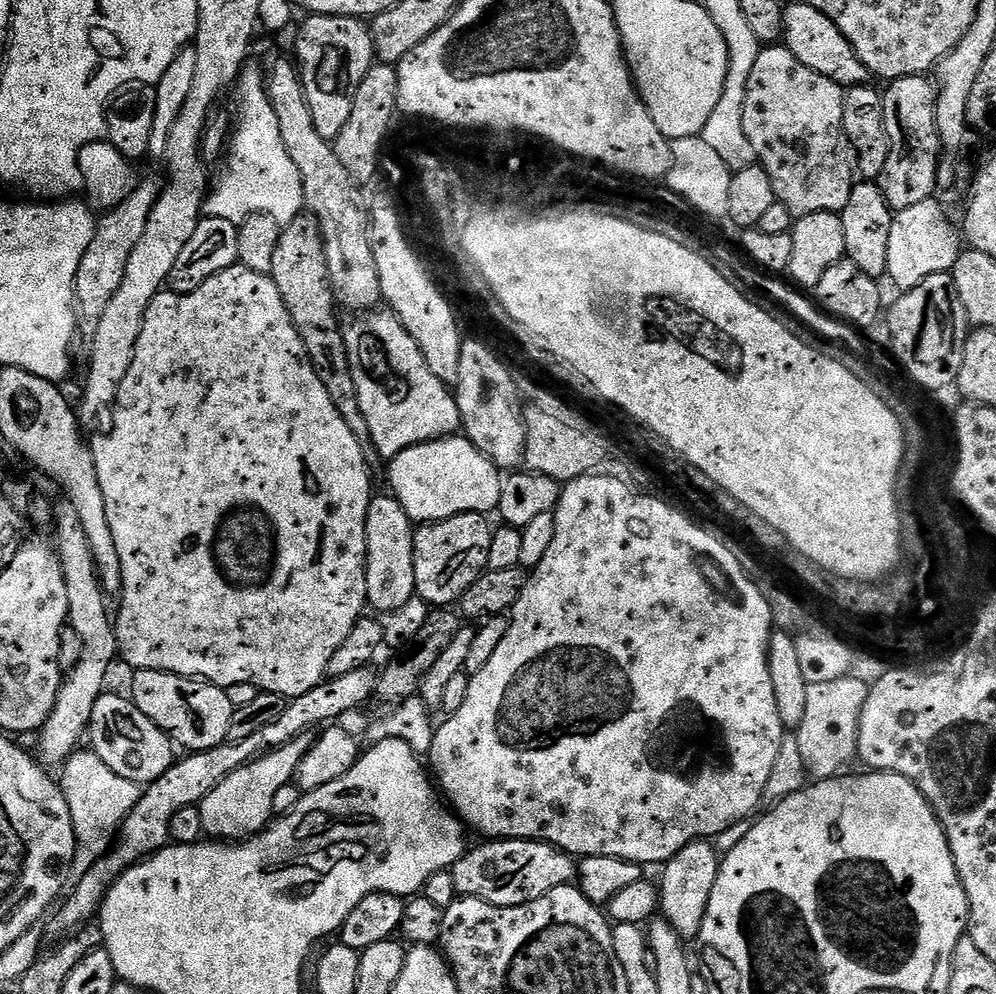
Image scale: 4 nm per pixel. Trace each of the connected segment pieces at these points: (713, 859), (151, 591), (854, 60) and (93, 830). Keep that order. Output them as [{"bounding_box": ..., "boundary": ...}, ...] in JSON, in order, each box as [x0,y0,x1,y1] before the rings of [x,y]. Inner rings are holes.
[{"bounding_box":[658,840,721,941],"boundary":[[[708,840],[690,842],[674,858],[670,858],[662,865],[664,872],[658,879],[660,890],[659,915],[685,941],[695,941],[702,930],[702,922],[706,918],[706,906],[710,902],[710,890],[714,890],[714,882],[718,882],[718,870],[721,857],[715,847]]]},{"bounding_box":[90,266,374,698],"boundary":[[[243,266],[227,268],[214,278],[202,282],[198,290],[193,292],[173,292],[161,290],[150,302],[146,310],[146,318],[142,322],[142,334],[138,334],[138,346],[134,346],[134,362],[130,362],[130,370],[126,370],[126,379],[122,386],[118,386],[118,398],[112,409],[112,429],[103,434],[91,437],[90,451],[94,458],[94,470],[98,470],[98,486],[102,486],[102,498],[106,498],[106,518],[110,521],[110,535],[114,540],[114,547],[118,552],[118,562],[122,564],[122,586],[118,593],[120,609],[114,612],[114,627],[116,629],[116,646],[121,661],[125,660],[132,670],[158,670],[159,672],[173,672],[179,676],[190,676],[198,680],[206,680],[209,684],[216,684],[227,690],[230,686],[249,684],[260,689],[261,692],[282,694],[295,698],[314,690],[328,676],[328,663],[334,658],[334,650],[346,642],[346,634],[354,630],[354,626],[365,615],[364,608],[368,604],[366,594],[366,510],[370,506],[374,495],[372,476],[368,473],[369,457],[364,455],[358,438],[346,426],[342,414],[330,402],[330,394],[326,394],[326,386],[322,386],[322,378],[314,370],[310,358],[306,354],[306,346],[286,310],[286,302],[282,302],[282,294],[278,294],[278,286],[274,286],[271,275],[255,272]]]},{"bounding_box":[782,2,869,90],"boundary":[[[796,2],[792,5],[789,3],[785,7],[782,44],[783,47],[790,50],[790,54],[794,54],[794,58],[798,58],[798,62],[802,62],[802,66],[810,66],[810,70],[818,70],[818,74],[826,74],[826,78],[838,82],[840,87],[845,90],[855,88],[857,84],[869,83],[869,70],[858,58],[854,46],[850,46],[850,42],[842,34],[842,30],[838,30],[838,26],[834,26],[834,22],[830,22],[830,18],[826,18],[826,14],[822,14],[822,10],[814,10],[814,6],[806,6],[803,2]]]},{"bounding_box":[58,750,141,874],"boundary":[[[77,750],[62,765],[58,783],[64,791],[64,797],[70,808],[76,835],[76,858],[74,868],[83,874],[96,865],[97,860],[113,847],[114,837],[124,823],[124,819],[134,810],[140,800],[141,785],[130,782],[130,778],[122,778],[122,774],[114,774],[102,758],[91,750]]]}]

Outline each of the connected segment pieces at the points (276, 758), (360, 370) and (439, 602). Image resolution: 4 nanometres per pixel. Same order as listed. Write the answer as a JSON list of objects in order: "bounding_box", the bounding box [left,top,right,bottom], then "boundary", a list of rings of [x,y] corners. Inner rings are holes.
[{"bounding_box":[198,734,313,842],"boundary":[[[308,734],[296,736],[281,748],[243,764],[234,770],[234,774],[222,778],[222,782],[218,782],[218,786],[214,786],[214,790],[210,790],[210,794],[206,794],[198,805],[205,833],[220,842],[239,842],[263,832],[274,819],[274,794],[278,794],[281,786],[293,783],[312,741],[313,737]]]},{"bounding_box":[344,310,461,462],"boundary":[[[373,310],[357,315],[353,320],[356,321],[344,328],[346,354],[354,374],[358,406],[362,406],[362,418],[366,418],[366,426],[370,426],[370,438],[376,448],[376,456],[385,456],[385,461],[391,462],[402,450],[457,435],[461,431],[460,411],[453,389],[441,382],[431,372],[430,366],[426,366],[426,358],[422,350],[418,350],[418,342],[410,338],[406,326],[402,326],[398,317],[391,310]]]},{"bounding_box":[414,512,494,606],"boundary":[[[467,512],[445,520],[434,520],[415,529],[414,538],[414,582],[416,596],[424,599],[428,606],[452,606],[460,595],[488,568],[490,538],[494,531],[488,525],[489,517],[479,512]]]}]

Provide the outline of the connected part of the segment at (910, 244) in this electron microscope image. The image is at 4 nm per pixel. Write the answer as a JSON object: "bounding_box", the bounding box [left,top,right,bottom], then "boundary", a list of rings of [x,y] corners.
{"bounding_box":[886,198,964,289],"boundary":[[[930,198],[893,215],[886,276],[897,284],[897,289],[918,286],[918,282],[930,278],[930,274],[951,272],[958,262],[964,246],[961,231],[957,225],[955,228],[937,202],[937,199]]]}

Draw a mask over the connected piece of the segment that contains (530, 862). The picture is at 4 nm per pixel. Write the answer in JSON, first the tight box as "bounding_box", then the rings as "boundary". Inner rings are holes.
{"bounding_box":[452,840,578,908],"boundary":[[[493,840],[469,847],[465,856],[452,865],[457,897],[478,898],[499,908],[522,906],[550,894],[563,884],[572,884],[578,864],[567,852],[562,852],[543,840]]]}

